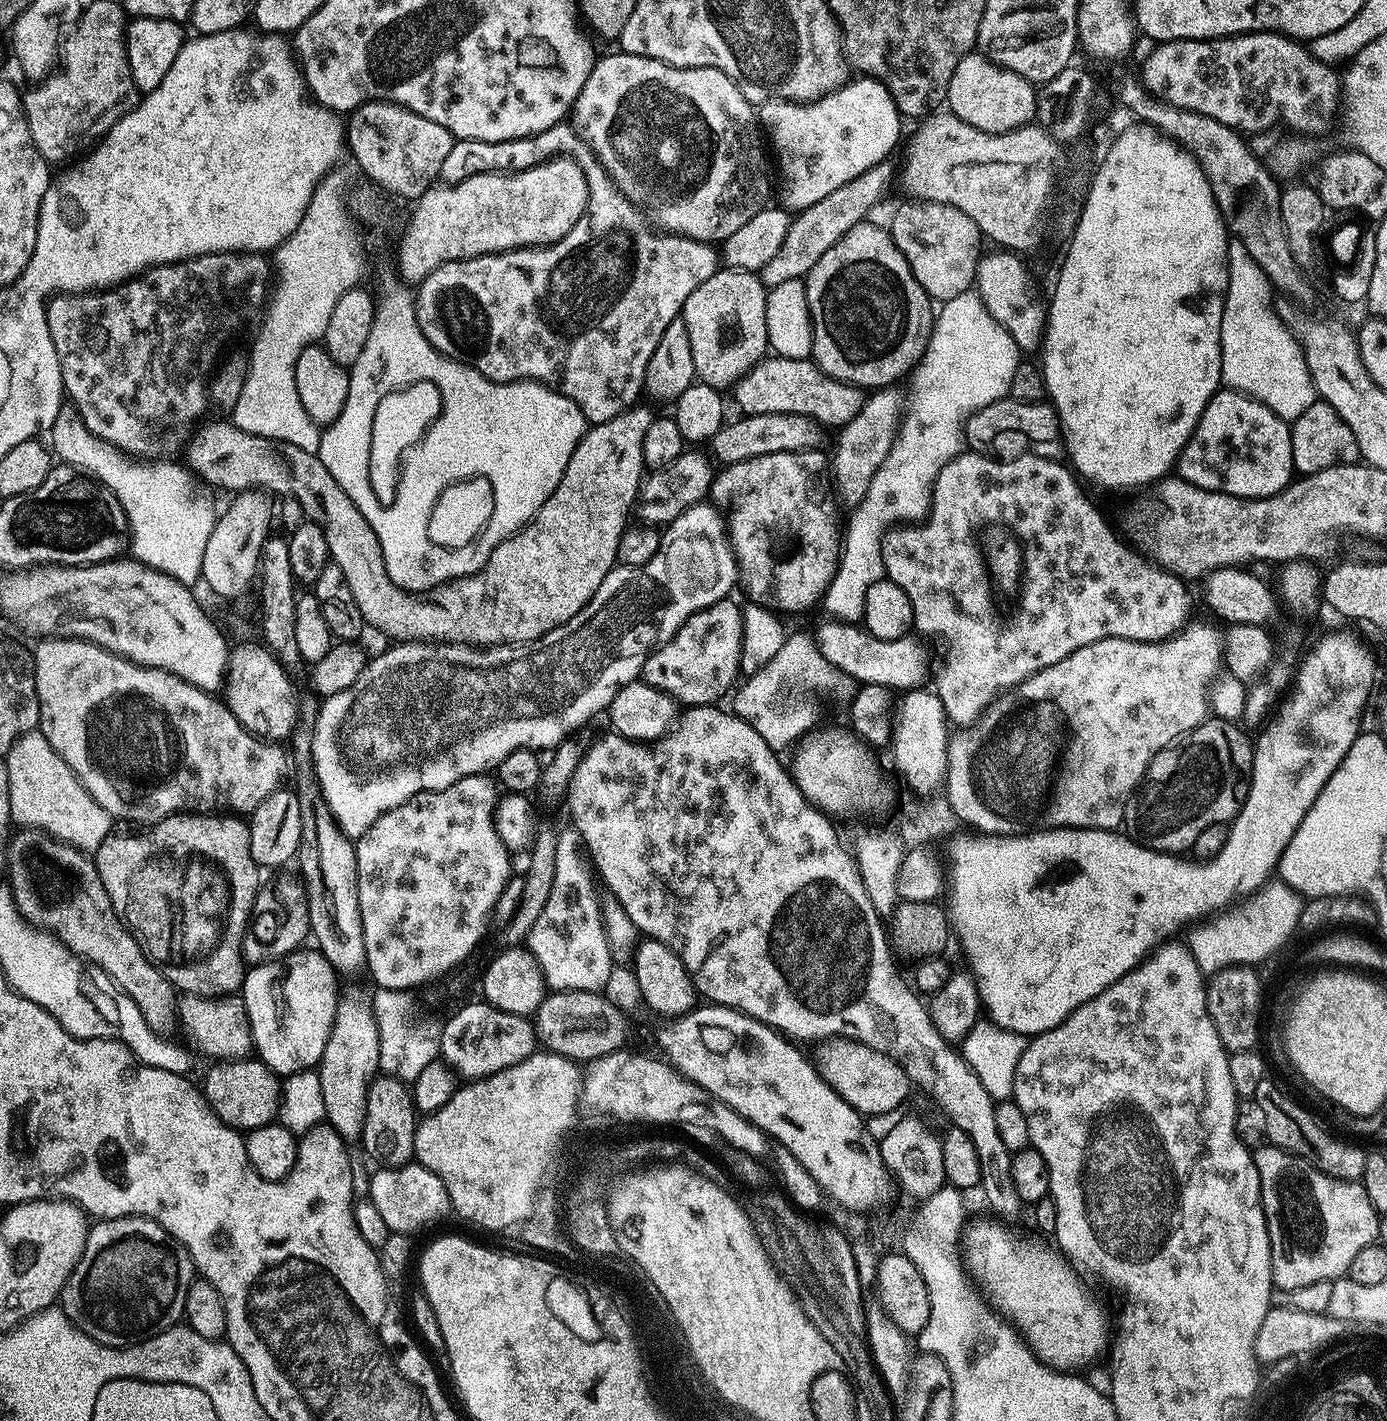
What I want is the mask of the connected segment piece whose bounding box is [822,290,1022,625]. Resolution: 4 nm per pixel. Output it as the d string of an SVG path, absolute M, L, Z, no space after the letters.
M978 291L963 292L939 305L932 337L910 376L912 393L906 396L896 440L878 466L866 494L851 509L848 524L846 520L840 567L822 601L822 608L831 619L854 625L863 621L866 590L886 576L880 548L885 533L908 522L904 520L920 522L927 517L938 474L965 451L968 420L978 410L1009 395L1014 370L1021 363L1020 348L992 317Z

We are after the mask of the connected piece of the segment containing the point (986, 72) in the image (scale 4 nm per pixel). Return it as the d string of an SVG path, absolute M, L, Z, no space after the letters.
M973 50L962 58L962 62L958 62L958 66L954 66L946 104L952 115L962 118L962 122L990 134L1002 134L1033 123L1036 93L1032 81L998 66L987 56Z

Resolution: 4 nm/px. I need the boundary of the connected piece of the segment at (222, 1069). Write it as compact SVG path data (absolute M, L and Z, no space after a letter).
M245 1058L231 1062L216 1062L213 1065L213 1068L208 1072L208 1077L204 1080L204 1084L202 1083L202 1091L204 1099L211 1104L212 1111L222 1123L237 1130L251 1130L266 1126L277 1119L281 1107L282 1080L276 1073L271 1072L261 1060Z

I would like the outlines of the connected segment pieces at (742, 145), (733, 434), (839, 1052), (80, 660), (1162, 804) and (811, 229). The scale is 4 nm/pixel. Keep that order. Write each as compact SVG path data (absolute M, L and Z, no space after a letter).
M616 50L616 53L613 56L604 56L601 55L599 59L596 61L596 65L592 67L590 70L590 78L586 78L586 86L582 86L582 90L578 94L578 98L576 99L575 104L572 106L572 111L570 113L570 121L572 120L572 124L576 127L576 132L581 136L582 139L588 143L588 148L590 151L596 155L596 160L601 164L599 167L602 169L603 175L607 177L607 179L612 181L613 188L616 189L617 192L620 193L621 196L624 197L625 200L628 201L629 204L632 205L633 208L640 214L641 217L653 229L659 230L664 234L675 234L678 236L689 236L691 240L702 240L705 242L722 242L726 238L730 238L730 234L734 234L734 230L738 230L741 226L746 226L746 222L750 222L750 218L754 218L754 214L758 214L761 212L763 208L769 203L768 200L768 191L773 191L774 184L768 181L768 164L770 168L770 160L766 155L766 144L762 139L761 129L758 127L758 116L754 111L754 106L752 103L744 97L744 91L736 85L733 80L730 78L726 78L726 74L722 74L722 70L718 70L717 68L676 68L672 64L664 64L660 60L655 60L654 58L650 58L649 56L635 56L634 54L630 54L629 52L623 50Z
M775 412L774 414L758 414L757 416L745 415L744 420L736 420L733 422L725 423L724 427L720 429L719 434L717 434L714 447L716 447L715 455L718 457L720 455L721 465L727 466L729 464L737 464L738 462L742 462L743 460L748 460L752 456L761 456L762 454L778 454L779 452L811 452L813 450L819 449L821 447L820 443L824 440L824 432L826 432L825 425L821 424L819 420L816 420L813 416L803 416L798 412Z
M847 1037L827 1039L814 1057L818 1075L861 1115L886 1114L906 1098L912 1083L908 1075L889 1056Z
M44 638L40 644L34 648L32 656L32 666L36 678L36 693L40 703L40 723L38 731L54 746L54 750L70 766L70 770L80 780L84 789L94 797L117 821L137 820L137 825L151 826L157 824L159 820L164 820L168 816L177 814L212 814L217 810L227 810L232 814L251 814L270 793L277 791L281 787L280 779L284 776L284 771L289 771L290 756L284 752L279 743L265 740L261 737L247 732L234 718L232 711L228 709L223 699L217 698L211 692L204 692L201 688L196 688L188 684L182 678L170 674L166 670L157 668L143 668L140 664L133 664L131 660L126 660L122 656L116 656L108 652L105 648L100 648L96 644L90 644L86 640L66 640L63 638Z
M1205 718L1179 747L1164 748L1152 759L1134 800L1135 835L1141 844L1157 852L1184 854L1202 830L1235 820L1248 797L1254 751L1253 741L1240 726L1231 720Z
M885 163L877 164L875 168L866 170L846 186L838 186L838 190L826 194L822 202L814 202L814 206L795 213L780 249L769 258L758 273L765 289L778 286L778 282L807 277L814 262L818 262L818 258L822 258L822 254L826 254L826 250L845 236L855 224L861 223L867 217L864 215L879 202L880 194L888 184L887 168Z

